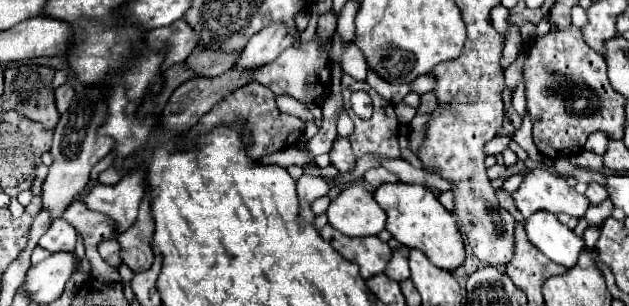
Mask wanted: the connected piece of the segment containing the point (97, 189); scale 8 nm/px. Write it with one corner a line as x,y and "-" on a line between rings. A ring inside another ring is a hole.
136,168
130,174
126,174
118,184
114,186
102,186
96,184
88,196
84,198
86,206
110,216
116,226
118,234
124,232
138,216
140,200
146,192
146,168

